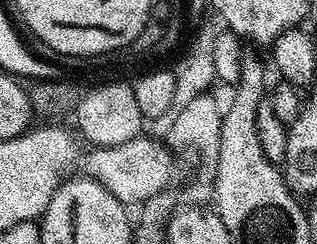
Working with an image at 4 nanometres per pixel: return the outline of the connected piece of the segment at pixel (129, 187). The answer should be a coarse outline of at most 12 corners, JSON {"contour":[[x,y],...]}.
{"contour":[[149,135],[95,147],[80,172],[126,207],[166,192],[174,150]]}

